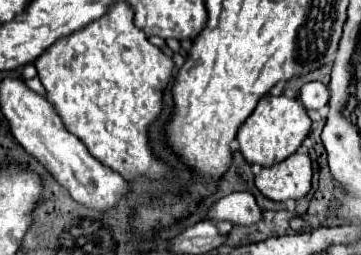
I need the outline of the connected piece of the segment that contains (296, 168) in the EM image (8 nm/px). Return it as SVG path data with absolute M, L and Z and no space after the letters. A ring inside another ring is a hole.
M293 153L277 165L263 167L255 177L255 185L271 201L297 201L309 193L311 177L311 157Z

